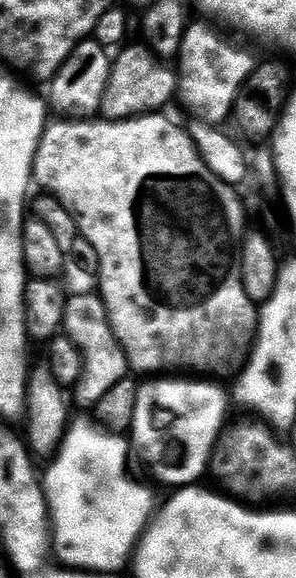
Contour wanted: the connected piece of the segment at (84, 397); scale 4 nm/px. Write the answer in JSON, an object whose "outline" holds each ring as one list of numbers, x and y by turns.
{"outline":[[70,293,66,297,63,334,73,341,75,348,81,350,83,358,83,372,75,387,77,402,81,406,96,407,97,402,103,400,103,396,107,396,107,392,111,392,111,388,115,388,115,384,119,384,119,380,123,380,130,373,125,350,111,328,107,308,100,293]]}

